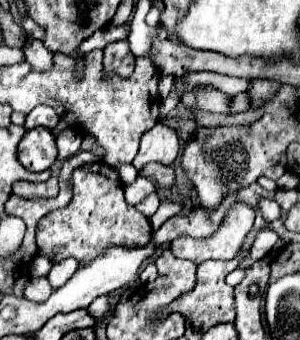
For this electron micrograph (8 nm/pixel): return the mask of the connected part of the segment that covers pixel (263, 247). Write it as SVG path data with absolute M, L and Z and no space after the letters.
M262 229L262 231L258 231L258 235L256 235L256 241L252 243L252 247L250 247L250 251L246 253L246 257L240 261L240 265L238 267L250 267L254 261L260 261L264 255L268 255L270 253L270 249L272 249L272 245L278 241L278 235L272 231L272 229Z

